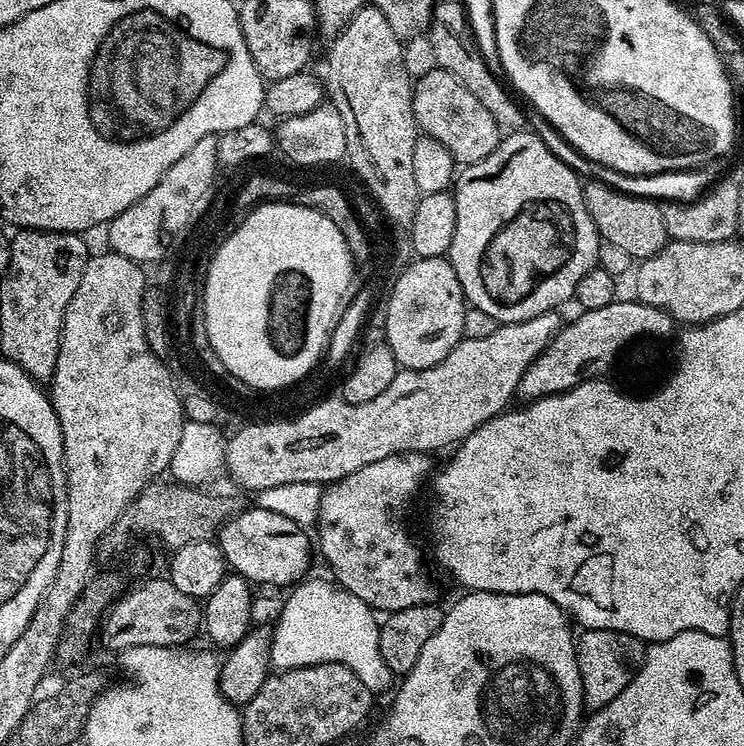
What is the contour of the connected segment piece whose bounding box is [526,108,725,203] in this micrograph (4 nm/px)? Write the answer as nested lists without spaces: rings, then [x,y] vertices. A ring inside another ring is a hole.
[[[529,109],[526,114],[527,125],[531,131],[536,133],[539,139],[546,147],[551,150],[562,163],[570,166],[584,178],[591,178],[602,181],[604,184],[610,185],[612,188],[618,189],[629,196],[642,196],[647,199],[663,200],[675,203],[691,203],[693,200],[699,199],[704,193],[707,193],[714,185],[718,184],[725,175],[720,168],[720,163],[725,159],[711,159],[710,162],[701,164],[697,168],[692,169],[676,169],[673,172],[661,172],[652,176],[636,176],[625,172],[614,171],[613,168],[607,167],[596,160],[591,160],[587,156],[582,155],[571,143],[549,121],[536,109]]]

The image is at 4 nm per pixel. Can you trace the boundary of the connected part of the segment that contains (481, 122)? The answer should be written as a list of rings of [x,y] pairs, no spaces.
[[[435,66],[425,74],[421,80],[417,79],[412,85],[412,105],[414,106],[414,118],[417,129],[423,135],[435,138],[442,142],[446,150],[450,150],[457,165],[467,166],[474,162],[482,162],[490,150],[499,146],[502,139],[502,129],[499,122],[450,74],[441,66]]]

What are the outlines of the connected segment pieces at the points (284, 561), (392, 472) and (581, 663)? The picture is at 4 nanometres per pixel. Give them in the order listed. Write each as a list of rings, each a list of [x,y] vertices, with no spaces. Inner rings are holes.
[[[250,506],[244,512],[227,520],[218,533],[218,543],[224,555],[225,565],[235,575],[244,577],[249,584],[269,584],[272,588],[295,586],[305,579],[308,572],[308,563],[312,560],[312,552],[308,549],[308,536],[303,527],[290,518],[282,518],[282,514],[274,514],[274,510],[262,510],[258,506]]]
[[[403,452],[382,462],[370,462],[354,474],[334,481],[321,491],[320,505],[314,531],[320,535],[320,552],[326,563],[332,567],[335,583],[350,594],[362,598],[377,613],[397,612],[410,606],[430,604],[437,599],[436,584],[428,572],[420,572],[420,556],[416,553],[416,544],[412,541],[412,532],[408,529],[408,511],[412,508],[412,499],[420,492],[420,487],[429,483],[433,475],[433,457],[423,452]]]
[[[584,628],[581,633],[576,642],[576,657],[578,670],[582,674],[584,707],[595,710],[606,706],[614,698],[618,698],[622,690],[626,690],[626,686],[636,676],[636,672],[644,662],[646,644],[637,636],[618,630]]]

